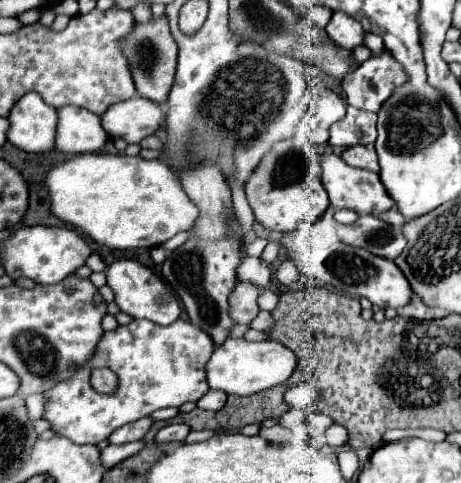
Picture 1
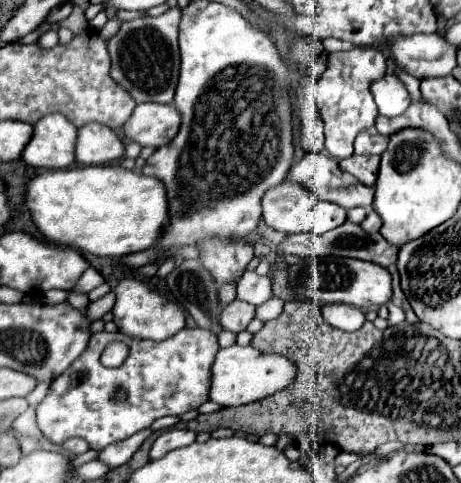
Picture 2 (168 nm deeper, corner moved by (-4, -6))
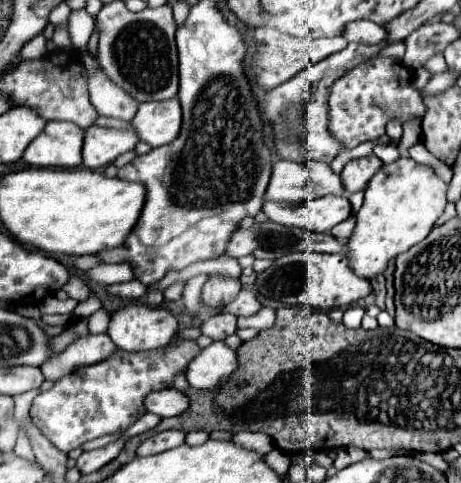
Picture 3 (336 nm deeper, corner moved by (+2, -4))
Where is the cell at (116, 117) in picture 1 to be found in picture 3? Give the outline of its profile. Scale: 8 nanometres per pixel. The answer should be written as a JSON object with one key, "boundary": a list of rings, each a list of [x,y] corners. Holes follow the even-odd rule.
{"boundary":[[[150,101],[140,103],[138,113],[132,121],[132,127],[138,131],[140,139],[152,147],[162,147],[164,143],[174,141],[178,137],[182,125],[182,109],[180,101]]]}

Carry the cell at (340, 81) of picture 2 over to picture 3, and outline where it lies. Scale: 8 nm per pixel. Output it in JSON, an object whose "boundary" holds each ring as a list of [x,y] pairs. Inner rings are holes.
{"boundary":[[[376,57],[340,77],[332,85],[328,99],[330,131],[334,133],[334,137],[338,137],[340,145],[344,149],[352,149],[364,141],[380,139],[386,131],[388,121],[406,123],[410,119],[422,119],[426,105],[422,95],[412,89],[412,79],[414,71],[408,69],[402,61],[390,57]]]}

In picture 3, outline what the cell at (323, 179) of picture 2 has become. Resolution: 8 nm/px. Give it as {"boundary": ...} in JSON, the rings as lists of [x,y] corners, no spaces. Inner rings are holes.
{"boundary":[[[276,161],[264,199],[276,203],[302,203],[330,193],[346,195],[346,189],[328,165],[316,161],[308,161],[308,165],[300,165],[296,161]]]}

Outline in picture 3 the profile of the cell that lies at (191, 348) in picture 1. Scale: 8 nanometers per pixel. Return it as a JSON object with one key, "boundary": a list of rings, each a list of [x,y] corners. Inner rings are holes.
{"boundary":[[[182,341],[176,347],[144,353],[118,353],[108,361],[78,367],[74,373],[56,381],[50,391],[44,391],[34,399],[30,417],[62,453],[68,453],[90,439],[120,433],[146,413],[144,397],[152,391],[174,387],[174,375],[186,371],[198,351],[194,341]]]}

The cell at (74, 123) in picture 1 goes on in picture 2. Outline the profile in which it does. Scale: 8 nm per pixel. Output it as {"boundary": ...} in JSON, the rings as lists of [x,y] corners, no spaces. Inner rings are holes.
{"boundary":[[[86,123],[78,129],[76,139],[76,163],[80,165],[104,165],[124,155],[124,143],[118,135],[100,123]]]}

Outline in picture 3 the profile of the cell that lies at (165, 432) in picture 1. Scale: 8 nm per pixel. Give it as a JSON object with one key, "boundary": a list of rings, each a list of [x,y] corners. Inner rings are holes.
{"boundary":[[[162,431],[162,433],[156,433],[154,437],[146,439],[138,447],[136,453],[140,457],[144,457],[144,455],[156,455],[156,453],[162,453],[166,449],[174,449],[174,447],[182,445],[184,437],[186,437],[186,433],[182,433],[182,431]]]}

